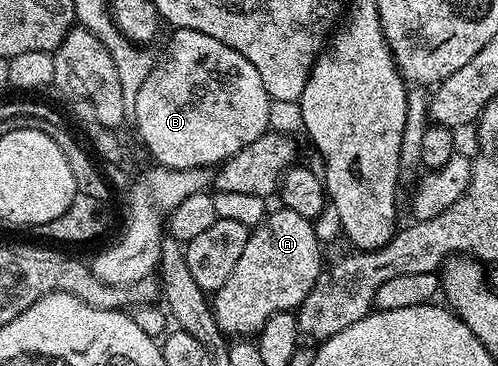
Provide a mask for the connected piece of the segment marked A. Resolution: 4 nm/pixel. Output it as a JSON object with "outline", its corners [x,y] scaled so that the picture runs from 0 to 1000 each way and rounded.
{"outline":[[[562,563],[556,579],[540,577],[528,607],[516,612],[498,639],[494,672],[486,680],[478,719],[454,760],[454,770],[424,811],[426,858],[442,904],[458,923],[506,923],[520,910],[524,891],[550,858],[600,844],[602,831],[622,803],[631,770],[643,754],[643,680],[647,664],[633,639],[629,604],[590,585],[590,574]]]}

